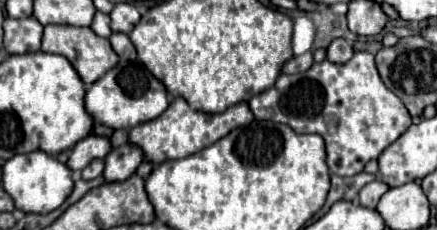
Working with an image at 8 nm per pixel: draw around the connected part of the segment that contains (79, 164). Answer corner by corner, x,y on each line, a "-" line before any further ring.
87,136
81,142
77,142
71,150
71,156
67,160
67,166
71,170
83,170
91,160
95,158
105,158
111,150
109,138
101,138
101,136

